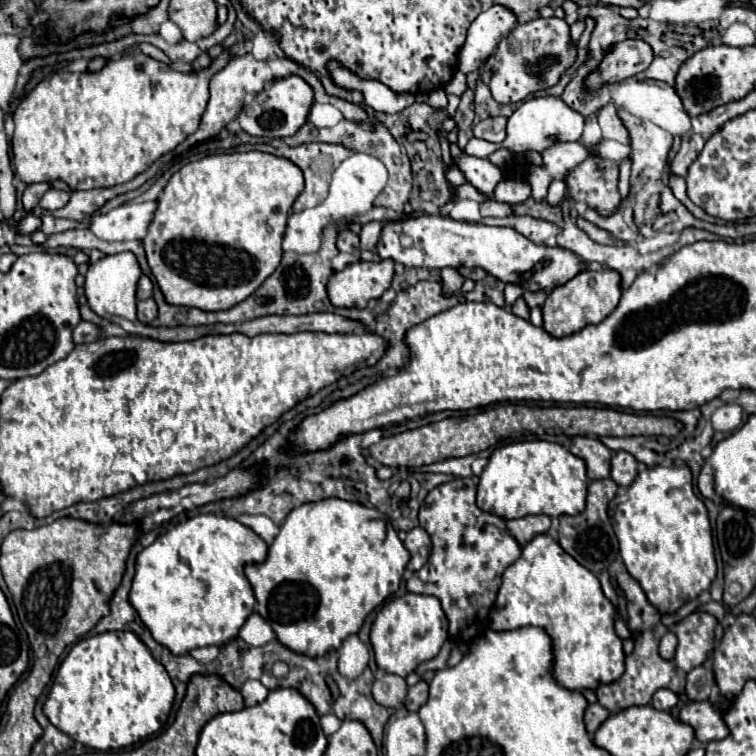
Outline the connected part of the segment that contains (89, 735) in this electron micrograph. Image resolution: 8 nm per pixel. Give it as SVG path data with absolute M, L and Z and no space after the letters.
M103 632L81 638L77 644L73 644L55 674L43 712L55 728L65 732L73 740L85 744L87 748L107 752L133 746L159 732L169 718L173 698L175 688L167 670L151 656L149 648L133 632Z

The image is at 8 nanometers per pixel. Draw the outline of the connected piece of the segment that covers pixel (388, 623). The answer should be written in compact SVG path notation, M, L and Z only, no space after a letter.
M407 592L401 598L385 602L371 626L371 646L375 652L377 666L383 672L397 674L401 678L415 672L415 668L421 662L435 658L447 636L449 636L447 616L439 600L435 600L435 596L423 596L411 592Z

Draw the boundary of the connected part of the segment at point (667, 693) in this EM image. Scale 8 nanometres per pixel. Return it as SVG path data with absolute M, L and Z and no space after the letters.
M657 690L651 706L657 710L671 710L677 704L677 694L671 690Z

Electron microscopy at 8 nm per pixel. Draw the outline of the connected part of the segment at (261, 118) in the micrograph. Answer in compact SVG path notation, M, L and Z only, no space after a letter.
M289 76L273 82L269 88L259 92L247 106L239 112L241 128L251 136L265 136L265 138L285 138L293 136L305 122L307 112L313 104L313 90L305 84L299 76Z

